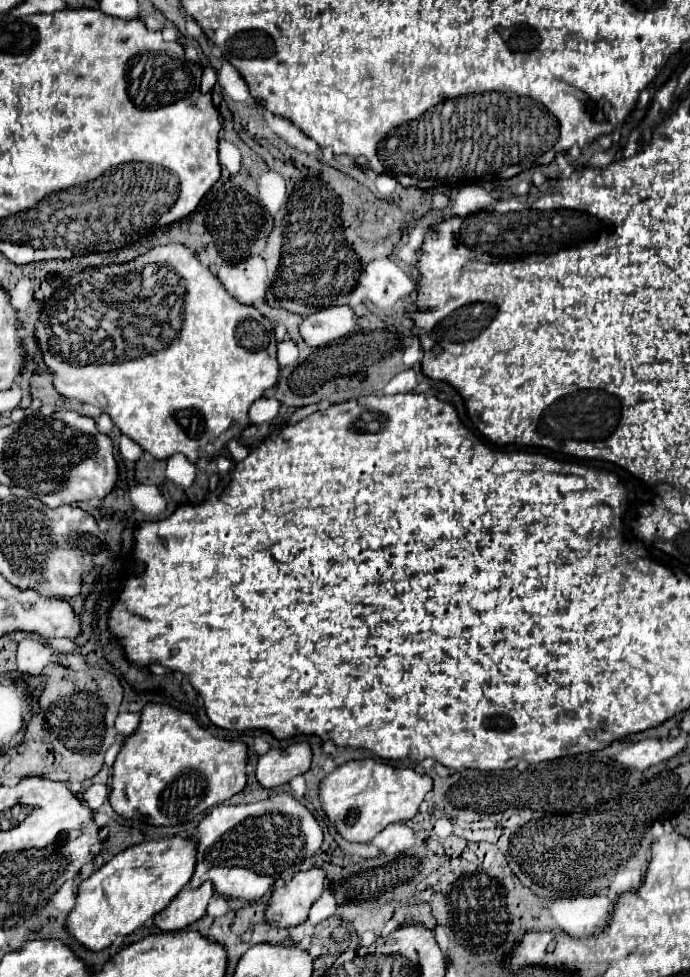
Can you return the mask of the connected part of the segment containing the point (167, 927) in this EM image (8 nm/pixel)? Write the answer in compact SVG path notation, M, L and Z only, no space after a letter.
M204 882L200 888L184 888L178 892L178 896L154 916L154 926L160 928L162 932L178 932L184 930L186 926L194 924L206 914L208 900L212 898L212 884Z

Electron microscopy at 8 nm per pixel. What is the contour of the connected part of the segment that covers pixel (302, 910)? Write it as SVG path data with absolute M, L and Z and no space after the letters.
M310 868L296 874L282 888L272 892L266 908L266 922L280 928L298 926L306 920L310 906L320 898L324 890L326 874L320 868Z

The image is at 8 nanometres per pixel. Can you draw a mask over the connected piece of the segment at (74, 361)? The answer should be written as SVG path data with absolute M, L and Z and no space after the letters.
M166 244L166 246L154 246L152 250L136 256L130 262L122 264L102 264L102 266L90 266L82 272L68 278L64 284L60 284L54 294L44 302L40 318L36 322L36 342L40 348L40 354L44 358L46 368L52 372L52 386L56 392L60 392L66 398L74 398L78 402L86 402L92 406L98 406L102 412L106 412L114 426L134 440L144 452L152 454L158 460L166 460L172 454L180 452L190 462L196 464L198 450L202 448L208 456L214 456L218 450L226 446L228 440L236 438L248 424L248 408L254 400L262 398L266 390L270 390L276 384L278 378L278 360L276 360L276 338L270 322L254 308L240 304L236 298L232 298L220 280L200 264L194 252L184 248L182 244Z

